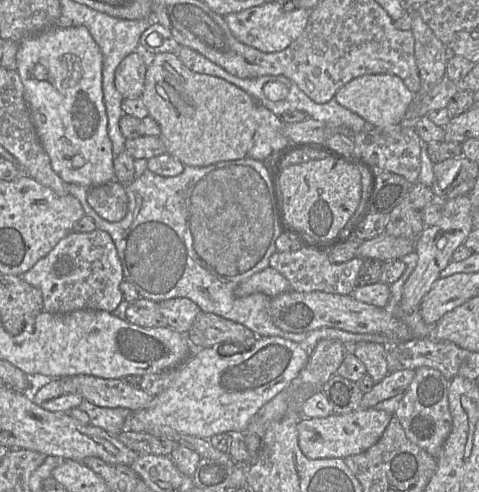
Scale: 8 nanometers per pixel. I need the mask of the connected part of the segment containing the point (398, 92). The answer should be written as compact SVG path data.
M371 74L352 79L336 92L334 98L341 106L357 114L371 126L386 127L403 123L413 100L413 93L395 75Z

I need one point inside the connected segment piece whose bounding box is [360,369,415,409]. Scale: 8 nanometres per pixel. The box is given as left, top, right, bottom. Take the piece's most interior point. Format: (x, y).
(397, 382)

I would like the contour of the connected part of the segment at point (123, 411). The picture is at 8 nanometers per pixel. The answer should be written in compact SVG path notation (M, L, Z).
M84 399L78 409L89 416L91 425L102 428L113 437L118 437L123 431L124 422L132 412L127 408L96 406Z

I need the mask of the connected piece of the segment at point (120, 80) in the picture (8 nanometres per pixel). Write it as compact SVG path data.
M141 50L128 54L115 71L114 83L123 99L141 97L149 56Z

